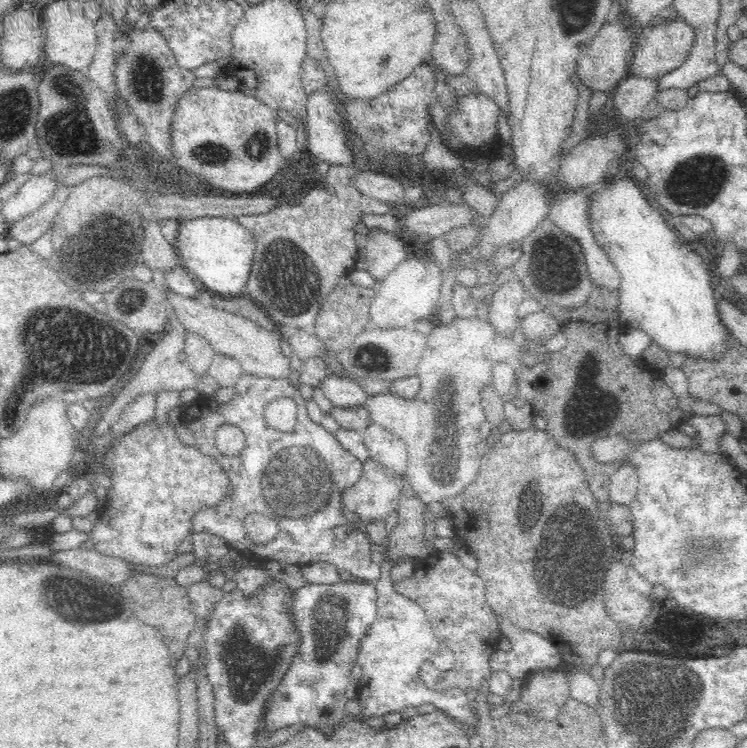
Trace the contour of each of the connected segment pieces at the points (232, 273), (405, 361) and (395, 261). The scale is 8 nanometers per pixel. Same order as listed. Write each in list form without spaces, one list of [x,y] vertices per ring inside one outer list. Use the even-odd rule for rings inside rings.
[[[235,218],[179,220],[175,246],[180,264],[202,286],[220,296],[244,296],[257,248],[253,234]]]
[[[396,328],[396,330],[364,330],[362,334],[356,336],[356,342],[354,346],[360,350],[362,355],[362,348],[366,346],[374,346],[378,350],[382,350],[386,354],[388,361],[385,367],[374,368],[374,374],[376,369],[382,369],[382,380],[396,380],[402,378],[408,378],[417,376],[416,364],[419,363],[422,357],[422,353],[427,346],[427,335],[420,334],[420,332],[414,332],[410,328]]]
[[[380,227],[370,229],[370,238],[366,242],[367,272],[374,276],[376,282],[384,281],[400,264],[403,264],[410,253],[406,244],[400,242],[396,232],[388,232]]]

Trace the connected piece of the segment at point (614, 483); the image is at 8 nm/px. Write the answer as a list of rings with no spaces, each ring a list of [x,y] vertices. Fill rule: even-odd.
[[[624,463],[611,474],[608,501],[622,506],[630,506],[636,498],[638,486],[637,468],[632,467],[629,463]]]

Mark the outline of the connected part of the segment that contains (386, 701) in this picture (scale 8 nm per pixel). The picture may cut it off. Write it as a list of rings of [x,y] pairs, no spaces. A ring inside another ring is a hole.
[[[382,572],[382,578],[374,581],[377,590],[377,617],[374,624],[368,628],[366,636],[360,642],[358,648],[357,665],[361,666],[362,676],[360,685],[362,689],[357,694],[357,701],[360,703],[360,714],[364,719],[385,716],[388,712],[400,712],[402,708],[416,708],[421,704],[434,704],[438,710],[447,714],[449,718],[455,719],[457,722],[464,724],[467,729],[476,730],[479,718],[472,711],[472,702],[466,698],[466,691],[460,688],[446,688],[443,690],[432,690],[426,687],[418,672],[423,662],[431,661],[434,664],[440,662],[450,662],[455,664],[454,656],[450,650],[446,650],[440,640],[434,636],[435,632],[430,624],[429,618],[426,616],[423,608],[416,602],[412,602],[409,598],[398,594],[394,588],[394,582],[388,578],[388,572]]]

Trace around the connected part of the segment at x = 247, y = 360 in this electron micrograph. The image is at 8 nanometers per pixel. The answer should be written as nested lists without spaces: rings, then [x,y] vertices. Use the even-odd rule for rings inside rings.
[[[168,289],[165,296],[167,296],[171,309],[174,309],[176,320],[183,325],[185,330],[195,332],[207,340],[215,354],[229,356],[241,363],[243,374],[257,375],[260,378],[288,378],[291,373],[290,358],[286,358],[280,351],[283,332],[279,327],[274,330],[258,328],[256,323],[244,317],[219,310],[212,305],[203,305],[198,299],[186,298],[172,289]]]

